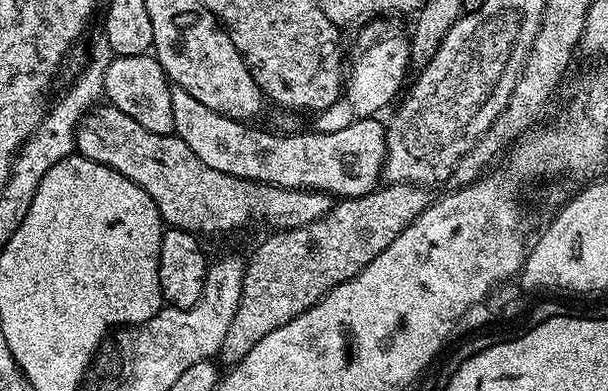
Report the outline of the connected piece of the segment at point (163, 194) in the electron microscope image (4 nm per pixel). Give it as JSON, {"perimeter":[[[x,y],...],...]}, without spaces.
{"perimeter":[[[106,102],[96,104],[75,125],[75,152],[93,162],[101,162],[101,166],[109,166],[117,170],[117,174],[125,174],[125,178],[137,182],[137,186],[141,186],[145,194],[153,198],[164,225],[202,234],[204,237],[211,236],[214,232],[235,232],[250,224],[264,224],[267,230],[300,228],[309,222],[320,220],[333,203],[332,197],[326,192],[305,188],[278,188],[275,184],[259,184],[255,180],[242,180],[221,174],[221,170],[205,166],[205,162],[201,162],[201,158],[197,158],[197,154],[193,154],[193,150],[189,150],[189,146],[185,146],[179,136],[153,134],[153,130],[145,130],[145,126],[129,118],[129,114],[124,114],[117,110],[117,106]]]}

